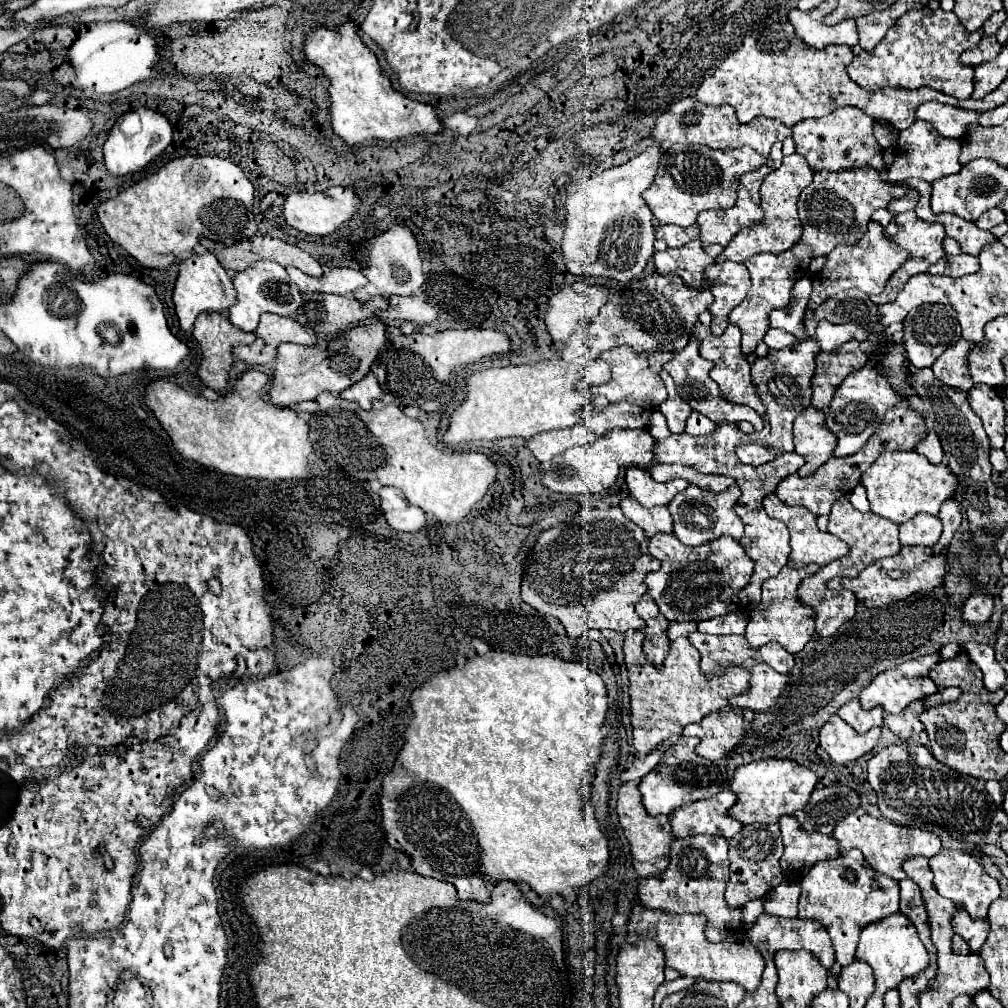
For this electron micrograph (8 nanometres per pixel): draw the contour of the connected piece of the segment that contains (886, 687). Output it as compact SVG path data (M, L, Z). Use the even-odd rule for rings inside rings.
M929 654L929 656L921 656L917 660L909 660L909 662L903 662L899 664L897 668L893 670L887 670L887 672L881 672L873 678L873 682L859 694L859 700L861 700L861 706L863 708L873 708L877 704L881 704L885 708L885 712L889 714L897 714L901 712L907 704L911 704L913 700L919 700L919 698L927 698L931 694L937 694L937 686L933 684L933 680L927 676L931 666L937 664L937 654Z

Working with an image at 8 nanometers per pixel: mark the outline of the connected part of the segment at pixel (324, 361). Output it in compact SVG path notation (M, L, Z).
M377 322L371 326L359 326L347 330L341 336L325 336L317 346L297 346L297 344L281 344L279 356L273 366L273 386L271 386L271 402L283 408L295 408L295 404L305 400L315 400L321 392L341 394L345 388L357 384L371 372L371 366L379 354L379 350L387 344L387 328Z

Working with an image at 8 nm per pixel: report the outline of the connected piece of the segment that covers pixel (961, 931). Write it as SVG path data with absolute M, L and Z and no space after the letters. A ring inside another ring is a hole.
M957 910L957 914L953 916L953 930L969 944L971 952L977 952L987 940L991 926L987 918L973 920L965 910Z

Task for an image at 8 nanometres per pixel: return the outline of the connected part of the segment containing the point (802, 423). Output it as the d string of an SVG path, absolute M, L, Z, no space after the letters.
M813 406L805 408L793 422L795 436L795 452L805 456L803 468L799 468L799 476L807 478L817 472L831 456L837 446L837 436L827 428L825 414Z

